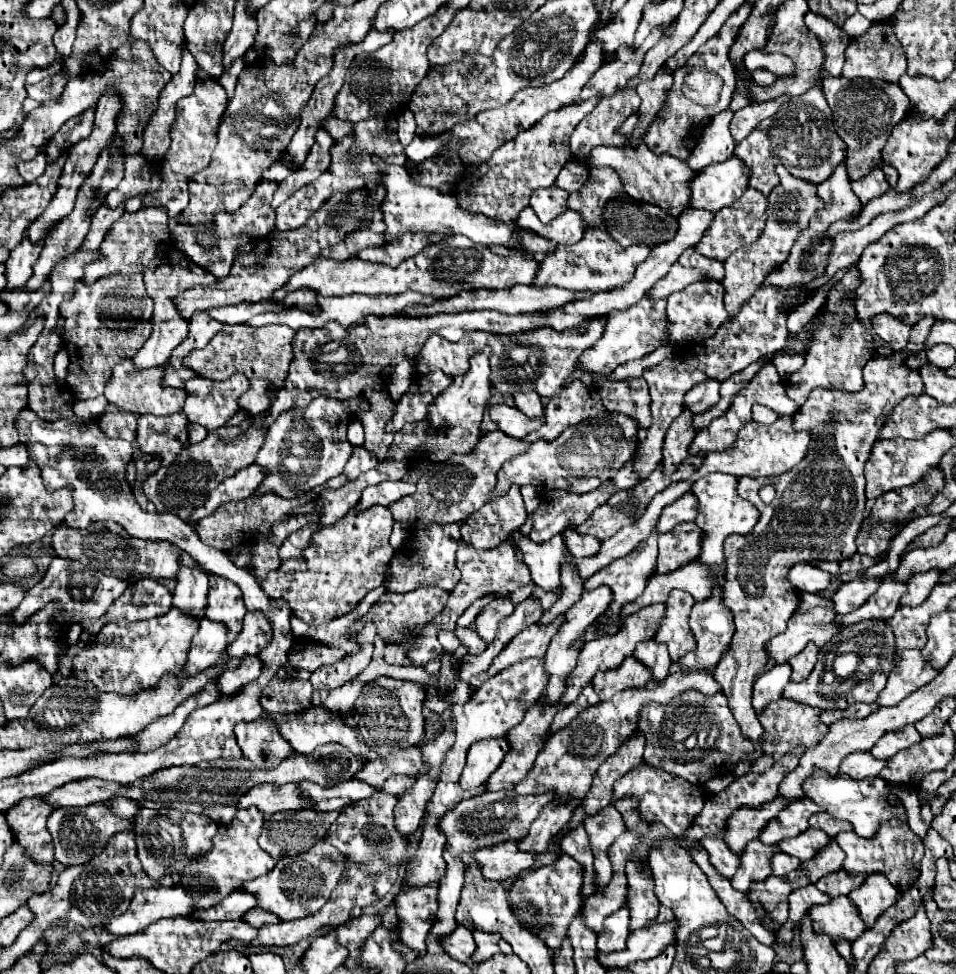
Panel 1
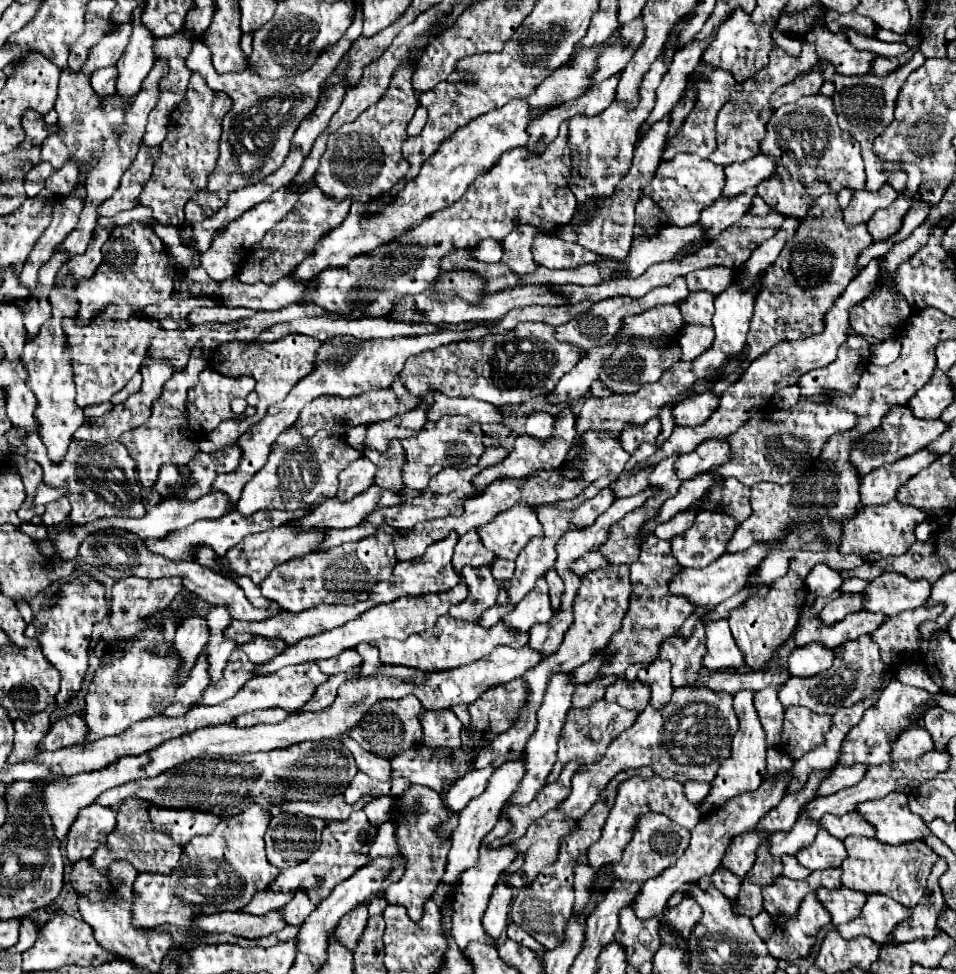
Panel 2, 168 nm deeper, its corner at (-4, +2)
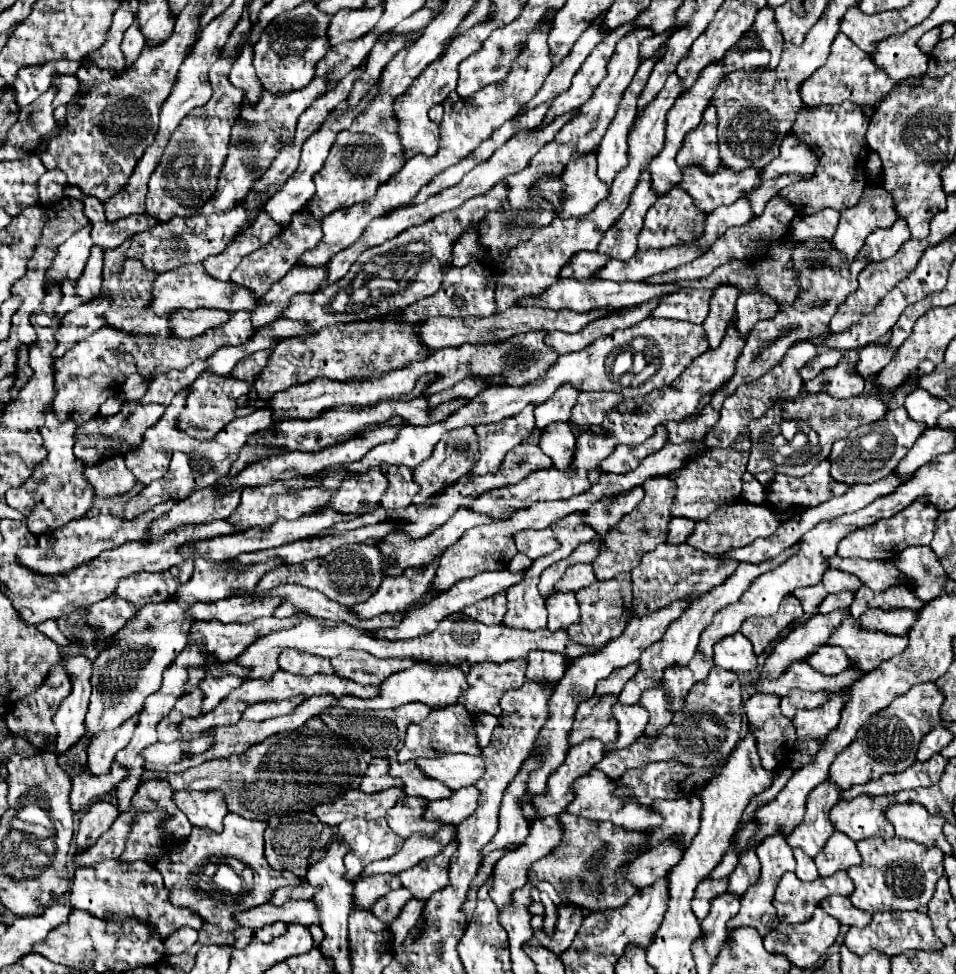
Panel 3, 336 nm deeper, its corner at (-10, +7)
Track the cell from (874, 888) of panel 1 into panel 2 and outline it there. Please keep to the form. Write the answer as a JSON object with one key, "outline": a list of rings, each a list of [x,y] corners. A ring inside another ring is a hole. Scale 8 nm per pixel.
{"outline":[[[870,895],[862,909],[862,915],[854,919],[854,923],[844,923],[838,925],[836,929],[846,941],[866,935],[878,945],[888,945],[894,943],[892,939],[894,927],[908,919],[910,915],[912,911],[902,907],[900,903],[894,903],[894,899],[886,899],[884,895]]]}

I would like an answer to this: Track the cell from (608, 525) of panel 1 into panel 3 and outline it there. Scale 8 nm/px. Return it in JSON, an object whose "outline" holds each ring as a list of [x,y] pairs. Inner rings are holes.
{"outline":[[[532,650],[528,654],[526,678],[536,682],[558,682],[564,676],[566,662],[562,654],[548,654],[548,650]]]}

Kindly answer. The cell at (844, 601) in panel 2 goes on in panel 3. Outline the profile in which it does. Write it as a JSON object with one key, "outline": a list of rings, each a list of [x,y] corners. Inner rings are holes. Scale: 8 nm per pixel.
{"outline":[[[834,610],[830,614],[814,614],[804,624],[798,624],[786,638],[782,638],[774,646],[772,654],[766,660],[762,676],[776,678],[790,666],[790,662],[804,660],[806,656],[816,652],[818,646],[828,642],[832,630],[836,630],[836,626],[844,622],[844,618],[848,618],[848,610]]]}

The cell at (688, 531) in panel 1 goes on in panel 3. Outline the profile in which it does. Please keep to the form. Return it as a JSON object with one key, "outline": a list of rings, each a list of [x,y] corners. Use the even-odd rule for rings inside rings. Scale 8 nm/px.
{"outline":[[[732,504],[732,506],[728,506],[726,512],[720,512],[720,520],[716,520],[716,522],[714,520],[696,522],[696,528],[688,536],[686,544],[690,544],[692,548],[696,548],[700,552],[720,556],[720,554],[724,554],[728,550],[748,546],[756,538],[772,536],[778,530],[778,526],[780,526],[780,520],[764,504]]]}

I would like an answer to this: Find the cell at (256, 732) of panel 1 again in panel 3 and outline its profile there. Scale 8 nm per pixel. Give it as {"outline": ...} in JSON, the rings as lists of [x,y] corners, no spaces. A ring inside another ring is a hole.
{"outline":[[[278,700],[278,702],[258,702],[258,704],[252,704],[250,708],[244,710],[242,718],[244,720],[254,720],[254,722],[260,722],[260,720],[268,720],[268,718],[274,718],[274,716],[282,716],[282,714],[288,714],[296,708],[294,702],[290,700]]]}

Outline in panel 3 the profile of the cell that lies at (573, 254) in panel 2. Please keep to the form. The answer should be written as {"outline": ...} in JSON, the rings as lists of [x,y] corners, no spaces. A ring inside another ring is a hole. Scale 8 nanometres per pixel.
{"outline":[[[582,250],[580,254],[576,254],[576,260],[572,258],[572,262],[568,262],[568,266],[564,266],[560,276],[564,276],[564,278],[580,278],[580,280],[594,278],[596,270],[600,270],[608,260],[610,258],[606,254]]]}

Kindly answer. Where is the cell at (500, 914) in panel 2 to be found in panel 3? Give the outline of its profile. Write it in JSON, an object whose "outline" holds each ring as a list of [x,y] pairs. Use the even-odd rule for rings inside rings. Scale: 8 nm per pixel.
{"outline":[[[546,816],[546,818],[536,818],[532,822],[532,828],[530,828],[530,836],[526,838],[524,844],[520,844],[518,848],[514,850],[508,850],[504,854],[504,858],[500,858],[500,862],[496,864],[496,870],[494,870],[494,884],[492,884],[492,892],[490,892],[490,898],[496,902],[496,908],[498,910],[504,910],[504,906],[508,906],[508,902],[512,902],[512,894],[526,884],[526,874],[528,870],[532,868],[532,862],[536,862],[538,858],[546,856],[548,850],[554,850],[560,842],[560,836],[562,836],[562,828],[560,828],[560,822],[556,816]]]}

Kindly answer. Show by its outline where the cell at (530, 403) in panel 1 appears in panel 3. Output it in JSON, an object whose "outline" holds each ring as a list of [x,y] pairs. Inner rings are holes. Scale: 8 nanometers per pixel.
{"outline":[[[556,422],[556,426],[548,426],[548,430],[540,430],[540,440],[538,440],[540,450],[552,458],[556,468],[564,472],[572,472],[568,464],[574,456],[574,444],[576,444],[576,438],[568,422],[566,424]]]}

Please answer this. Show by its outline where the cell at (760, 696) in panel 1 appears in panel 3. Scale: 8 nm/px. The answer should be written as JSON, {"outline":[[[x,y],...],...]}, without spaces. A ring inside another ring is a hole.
{"outline":[[[756,692],[748,698],[744,710],[760,748],[762,766],[774,770],[788,758],[788,750],[792,750],[796,742],[792,720],[780,714],[780,698],[776,698],[776,694]]]}

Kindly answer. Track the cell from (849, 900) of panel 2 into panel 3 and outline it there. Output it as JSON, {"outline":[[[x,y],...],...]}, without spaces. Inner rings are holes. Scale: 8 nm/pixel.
{"outline":[[[838,894],[828,896],[824,902],[820,902],[820,906],[844,926],[864,928],[872,918],[866,910],[856,910],[856,906],[852,906],[850,898],[844,898],[844,896],[838,896]]]}

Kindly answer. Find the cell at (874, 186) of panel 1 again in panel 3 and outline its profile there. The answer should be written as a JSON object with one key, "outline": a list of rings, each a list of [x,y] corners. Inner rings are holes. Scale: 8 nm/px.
{"outline":[[[868,186],[856,208],[842,212],[840,224],[832,238],[832,244],[846,254],[848,260],[854,260],[858,250],[864,246],[866,236],[874,228],[888,228],[896,220],[896,206],[892,206],[892,194],[884,186]]]}

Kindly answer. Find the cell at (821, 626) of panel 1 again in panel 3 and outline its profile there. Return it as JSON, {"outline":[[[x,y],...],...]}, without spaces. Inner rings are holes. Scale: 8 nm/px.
{"outline":[[[868,610],[864,618],[858,618],[858,626],[868,632],[886,634],[906,634],[916,622],[916,612],[912,610]]]}

